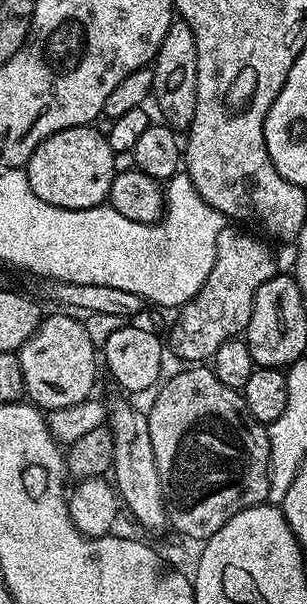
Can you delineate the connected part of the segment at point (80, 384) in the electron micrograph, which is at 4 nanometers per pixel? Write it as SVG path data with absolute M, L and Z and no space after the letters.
M73 314L65 315L69 316L46 315L41 325L31 334L31 338L27 338L25 345L19 349L25 396L42 410L75 406L75 402L83 402L94 395L93 383L97 380L97 364L99 368L98 349L97 352L93 349L93 340L89 337L88 330L76 320L78 317Z

